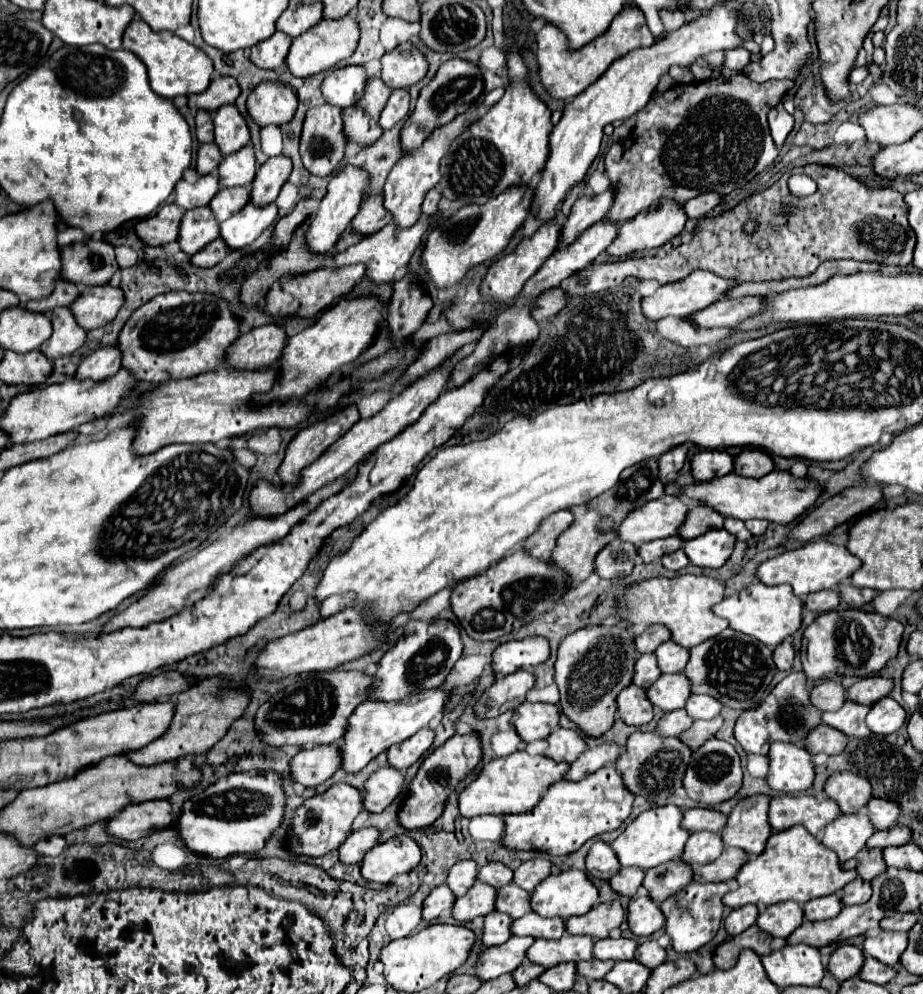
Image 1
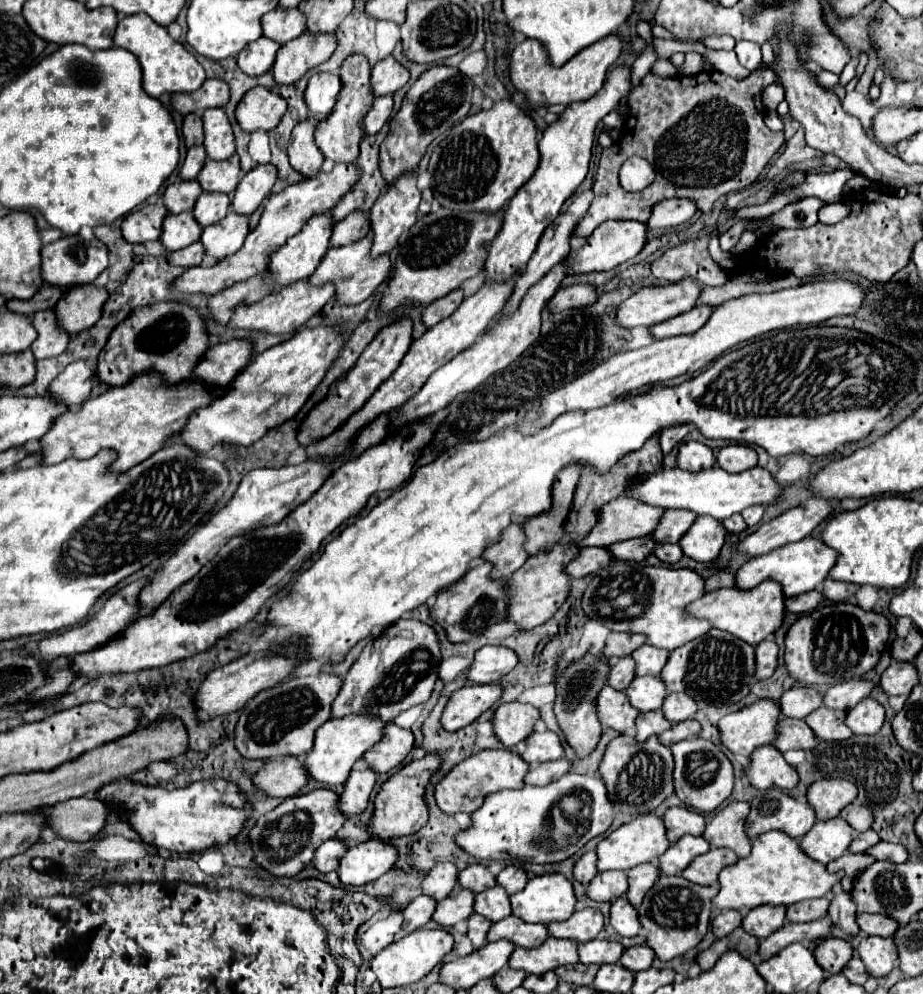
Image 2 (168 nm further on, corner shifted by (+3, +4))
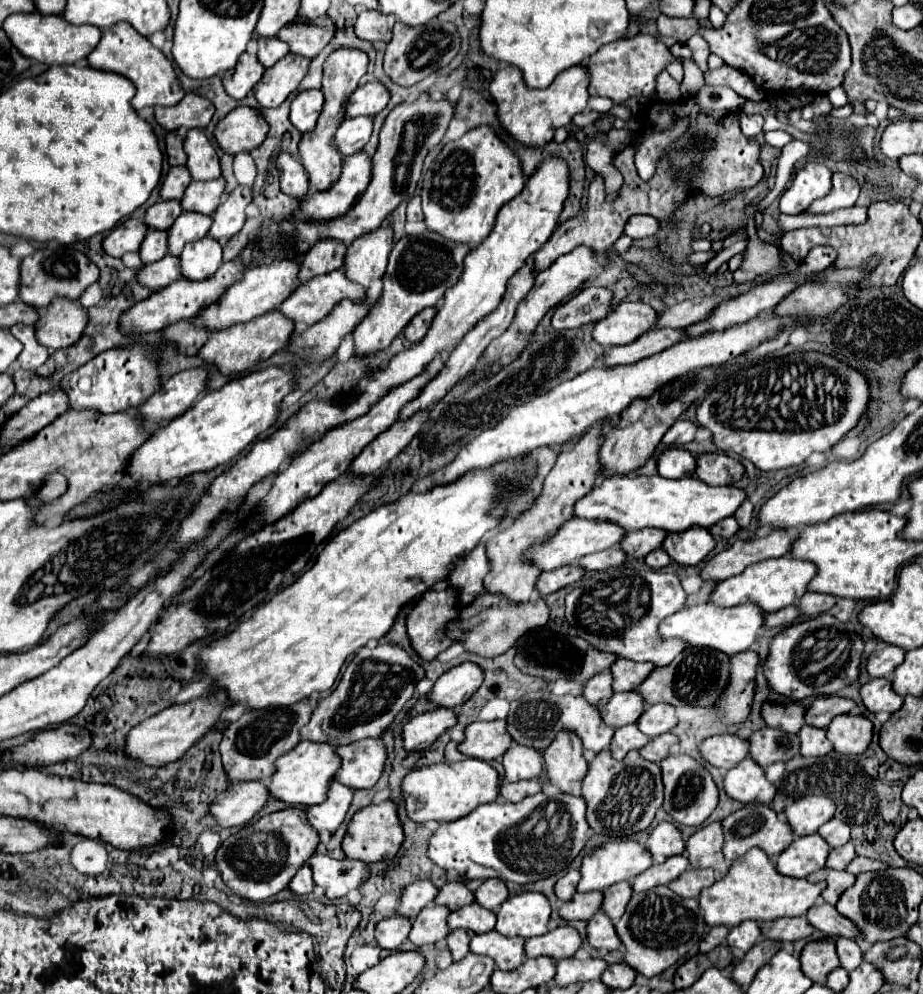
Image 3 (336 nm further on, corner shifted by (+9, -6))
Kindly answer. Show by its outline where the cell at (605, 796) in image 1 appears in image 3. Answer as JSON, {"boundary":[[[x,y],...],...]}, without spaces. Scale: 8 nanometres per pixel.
{"boundary":[[[537,793],[519,803],[493,801],[479,805],[457,821],[441,823],[429,837],[427,857],[441,869],[455,871],[463,879],[497,877],[527,885],[563,873],[589,837],[591,829],[585,821],[585,801],[581,797],[565,793],[545,797]]]}

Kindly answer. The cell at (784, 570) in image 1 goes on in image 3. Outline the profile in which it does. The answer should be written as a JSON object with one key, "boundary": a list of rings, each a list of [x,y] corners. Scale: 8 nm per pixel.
{"boundary":[[[789,555],[761,561],[761,563],[747,567],[743,573],[717,583],[711,591],[711,603],[717,607],[719,605],[735,607],[741,603],[755,603],[755,605],[759,605],[759,609],[763,613],[773,613],[777,609],[797,605],[797,601],[805,593],[805,585],[813,579],[815,571],[817,569],[813,569],[813,565],[809,565],[809,561],[797,561],[797,559],[791,559]]]}

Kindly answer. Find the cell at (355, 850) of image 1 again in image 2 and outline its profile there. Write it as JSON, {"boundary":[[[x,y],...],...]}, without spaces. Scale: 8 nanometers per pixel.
{"boundary":[[[333,837],[333,839],[325,841],[321,847],[317,847],[313,865],[315,865],[321,873],[337,871],[339,861],[343,859],[345,853],[347,853],[347,841],[341,839],[341,837]]]}

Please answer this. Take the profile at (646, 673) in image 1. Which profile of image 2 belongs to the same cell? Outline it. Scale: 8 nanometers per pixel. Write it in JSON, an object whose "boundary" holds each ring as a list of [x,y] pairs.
{"boundary":[[[623,657],[611,667],[607,685],[611,685],[613,689],[619,689],[619,691],[625,691],[625,687],[629,687],[629,683],[633,679],[635,679],[635,659]]]}

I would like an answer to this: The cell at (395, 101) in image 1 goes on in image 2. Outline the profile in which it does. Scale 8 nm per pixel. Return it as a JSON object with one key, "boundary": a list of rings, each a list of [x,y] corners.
{"boundary":[[[391,95],[377,97],[377,99],[373,101],[371,111],[367,113],[367,117],[365,117],[365,121],[363,121],[363,127],[365,127],[367,135],[377,133],[377,131],[391,119],[391,113],[393,113],[393,97],[391,97]]]}

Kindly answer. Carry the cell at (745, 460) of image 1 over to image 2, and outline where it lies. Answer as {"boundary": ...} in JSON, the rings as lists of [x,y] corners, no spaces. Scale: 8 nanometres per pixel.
{"boundary":[[[727,445],[717,453],[717,463],[729,473],[741,473],[757,465],[757,453],[749,445]]]}

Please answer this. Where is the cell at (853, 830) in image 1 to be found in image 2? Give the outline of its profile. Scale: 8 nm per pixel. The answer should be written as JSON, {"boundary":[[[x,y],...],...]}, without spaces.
{"boundary":[[[835,817],[827,821],[817,821],[801,839],[801,847],[811,859],[827,865],[831,859],[847,853],[853,837],[855,829],[843,817]]]}

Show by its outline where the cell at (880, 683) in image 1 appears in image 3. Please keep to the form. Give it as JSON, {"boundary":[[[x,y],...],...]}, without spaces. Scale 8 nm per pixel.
{"boundary":[[[837,695],[815,697],[813,703],[805,711],[805,721],[813,727],[825,729],[835,715],[849,713],[853,707],[855,707],[855,703],[851,699],[843,699],[843,697],[837,697]]]}

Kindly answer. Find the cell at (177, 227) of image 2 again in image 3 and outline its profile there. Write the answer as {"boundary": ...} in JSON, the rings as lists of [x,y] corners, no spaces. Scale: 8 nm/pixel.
{"boundary":[[[149,229],[141,247],[139,247],[139,257],[143,263],[153,263],[167,255],[165,249],[167,249],[167,231]]]}

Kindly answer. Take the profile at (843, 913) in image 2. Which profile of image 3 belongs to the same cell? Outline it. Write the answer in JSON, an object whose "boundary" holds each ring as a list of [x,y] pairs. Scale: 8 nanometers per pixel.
{"boundary":[[[841,937],[837,941],[837,955],[839,955],[839,963],[845,971],[853,971],[859,967],[859,963],[863,961],[863,953],[859,949],[859,945],[851,939]]]}

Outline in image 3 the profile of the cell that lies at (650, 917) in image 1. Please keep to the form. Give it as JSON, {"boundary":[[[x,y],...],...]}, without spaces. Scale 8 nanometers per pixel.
{"boundary":[[[597,911],[587,921],[587,941],[593,949],[613,951],[613,949],[621,947],[621,941],[617,941],[617,933],[613,929],[613,923],[601,911]]]}

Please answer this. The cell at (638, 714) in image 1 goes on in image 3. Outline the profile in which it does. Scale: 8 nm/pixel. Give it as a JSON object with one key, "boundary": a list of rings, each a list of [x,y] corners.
{"boundary":[[[533,691],[517,701],[511,701],[511,709],[507,715],[507,731],[515,743],[533,747],[537,751],[547,749],[559,731],[575,733],[581,739],[583,747],[595,753],[607,749],[609,741],[613,739],[613,729],[609,729],[609,725],[601,721],[601,713],[597,711],[597,707],[589,705],[583,697],[553,695],[549,691]]]}

